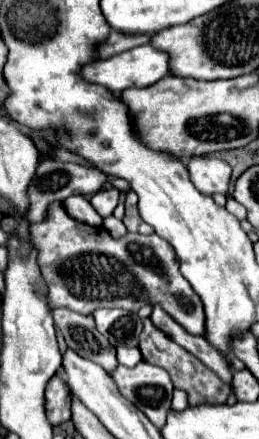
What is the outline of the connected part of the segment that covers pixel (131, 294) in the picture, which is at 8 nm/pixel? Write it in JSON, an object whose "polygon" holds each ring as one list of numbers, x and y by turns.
{"polygon":[[52,203,50,205,50,211,48,211,48,219,44,221,44,223,36,223,36,225,30,225,30,241,36,245,36,249,38,249,38,267,40,267,40,273,42,273,42,279,44,279,44,285,48,287,48,291,46,291,46,301,48,301,48,307,52,307,52,309,58,309,58,307,66,307,66,309,72,309,72,311,76,311,76,313,82,313,82,315,90,315,90,313,94,313,96,309,100,309,100,307,108,307,108,309,112,309,112,307,118,307,118,309,126,309,126,311,130,311,130,313,138,313,138,309,142,307,142,305,146,305,146,303,150,303,150,305,160,305,168,315,172,315,188,333,192,333,192,335,206,335,206,317,204,317,204,309,202,309,202,301,200,301,200,297,194,293,194,289,190,287,190,283,182,277,182,273,180,273,180,263,176,261,176,253,174,253,174,249,172,249,172,245,168,245,168,241,164,241,162,237,158,237,156,233,152,233,152,235,140,235,140,233,126,233,124,237,120,237,120,239,112,239,108,233,106,233,106,229,104,227,90,227,90,225,86,225,86,223,80,223,80,221,76,221,76,219,72,219,70,215,66,215,66,211,64,211,64,205,62,203]]}

